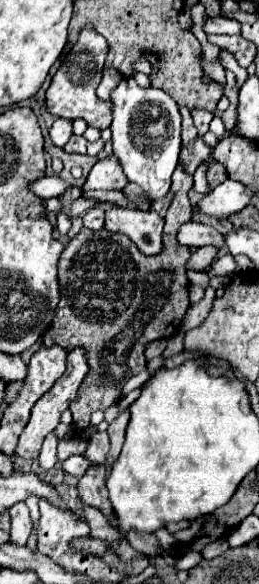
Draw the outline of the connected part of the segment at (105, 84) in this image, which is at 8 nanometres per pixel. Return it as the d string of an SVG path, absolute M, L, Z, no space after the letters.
M104 68L102 72L102 82L96 88L96 96L100 100L110 100L110 92L114 90L114 86L118 84L118 80L122 80L122 74L118 74L114 68Z

